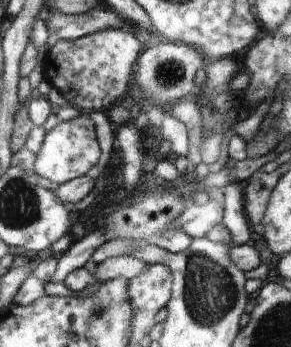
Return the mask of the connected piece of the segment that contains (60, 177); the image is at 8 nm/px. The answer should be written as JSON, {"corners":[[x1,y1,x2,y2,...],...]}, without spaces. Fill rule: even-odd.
{"corners":[[81,113,66,123,58,122,56,127,46,131,42,145,35,154,33,173,39,178,46,178,59,185,64,184,86,175,90,169,97,166,100,155,94,123,88,113]]}

